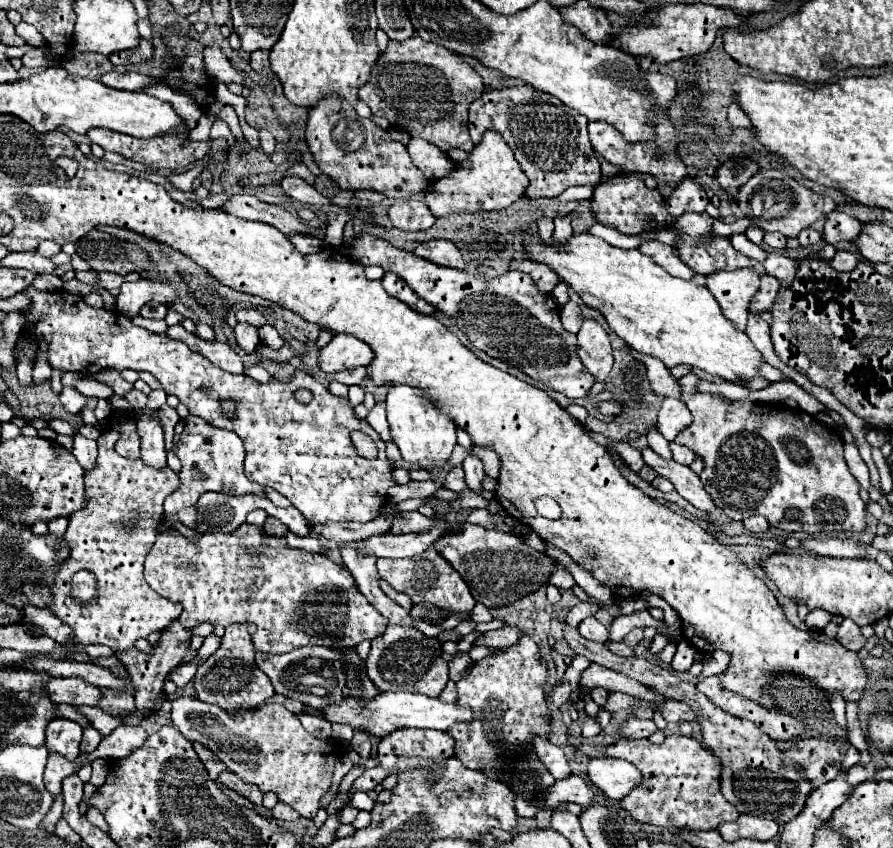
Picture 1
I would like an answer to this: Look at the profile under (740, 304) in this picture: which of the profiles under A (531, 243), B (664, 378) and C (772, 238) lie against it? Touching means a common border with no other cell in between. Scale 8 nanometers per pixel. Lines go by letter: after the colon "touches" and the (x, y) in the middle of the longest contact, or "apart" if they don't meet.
A: touches (723, 313)
B: apart
C: apart

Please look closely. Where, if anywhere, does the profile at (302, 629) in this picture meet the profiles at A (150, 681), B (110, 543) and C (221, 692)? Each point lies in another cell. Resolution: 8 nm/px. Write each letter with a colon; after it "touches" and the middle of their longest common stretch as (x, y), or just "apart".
A: touches (183, 625)
B: touches (151, 586)
C: touches (236, 624)

